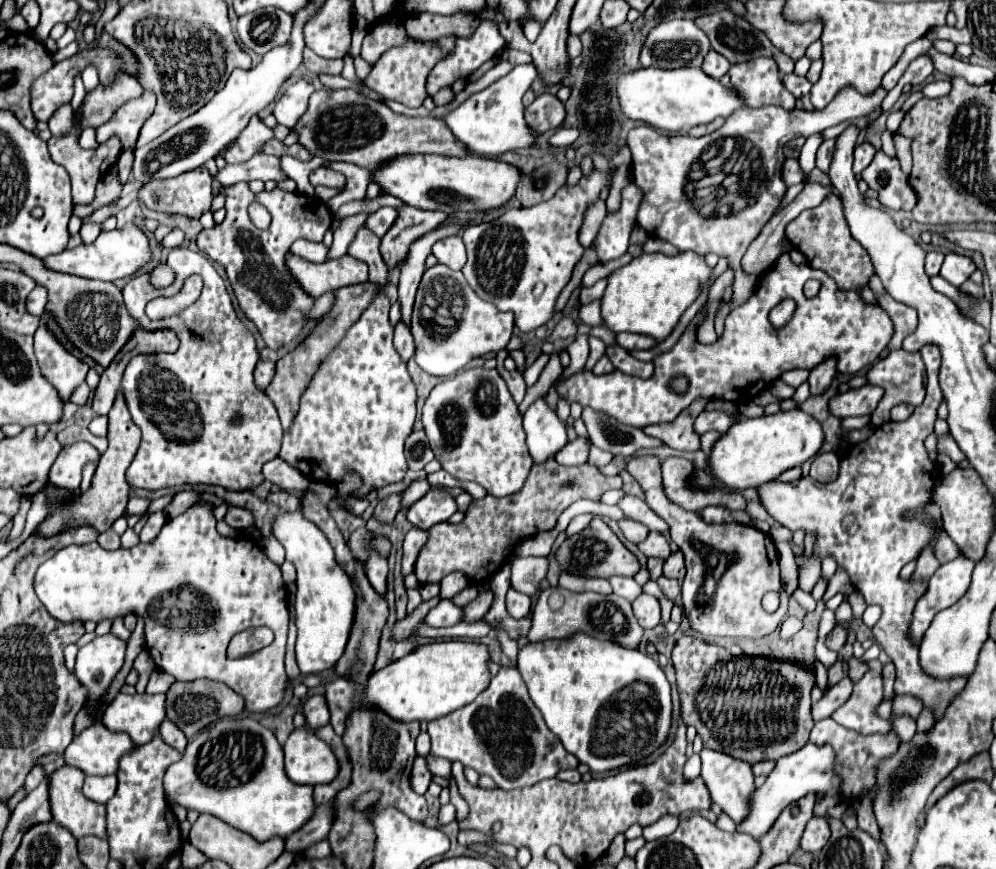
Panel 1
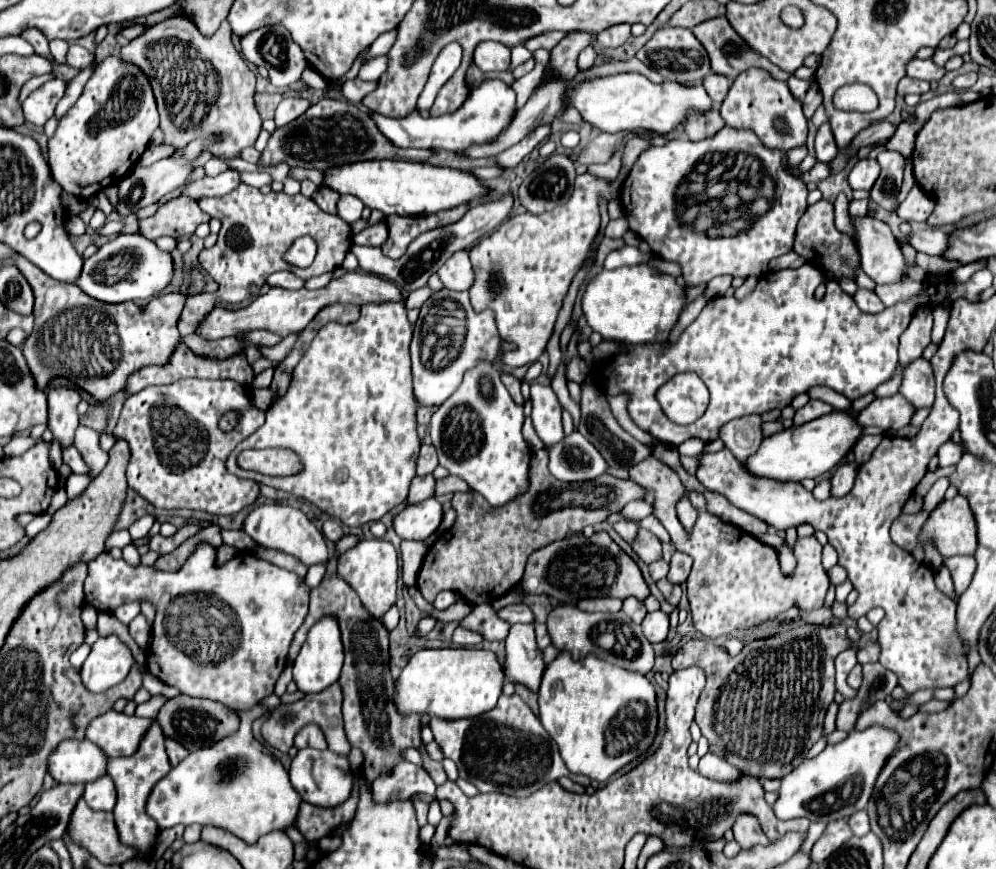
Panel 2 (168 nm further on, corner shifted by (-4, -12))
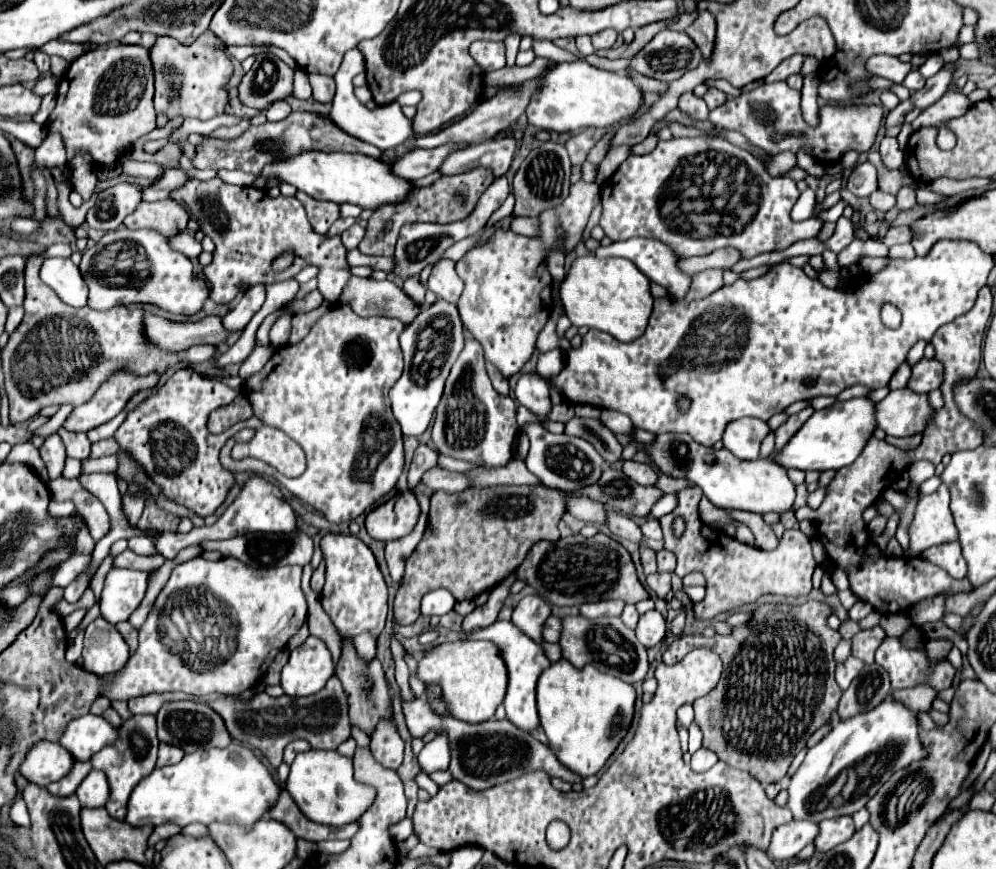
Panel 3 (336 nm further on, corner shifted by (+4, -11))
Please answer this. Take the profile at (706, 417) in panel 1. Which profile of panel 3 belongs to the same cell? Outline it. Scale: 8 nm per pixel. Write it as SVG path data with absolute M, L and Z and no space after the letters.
M744 417L744 419L732 421L726 427L724 445L740 459L758 459L760 445L770 431L772 429L768 427L768 423L754 417Z

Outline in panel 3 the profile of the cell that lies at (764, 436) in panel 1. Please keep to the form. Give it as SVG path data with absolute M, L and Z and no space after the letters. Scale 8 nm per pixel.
M858 397L850 401L836 401L832 407L814 411L814 415L802 425L802 429L790 439L790 443L772 459L782 467L802 469L802 471L828 471L850 465L858 453L864 449L872 437L876 425L876 403L868 397Z

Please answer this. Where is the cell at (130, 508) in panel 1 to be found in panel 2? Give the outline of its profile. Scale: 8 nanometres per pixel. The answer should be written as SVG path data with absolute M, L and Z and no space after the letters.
M118 530L118 532L114 532L110 538L108 538L108 542L106 542L106 552L110 550L110 548L124 548L128 542L132 542L132 538L130 538L130 532L128 530Z

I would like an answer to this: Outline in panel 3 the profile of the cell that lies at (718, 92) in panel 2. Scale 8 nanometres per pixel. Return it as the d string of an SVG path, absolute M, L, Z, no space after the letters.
M708 89L708 93L704 95L704 101L706 101L706 105L708 105L708 109L716 109L716 107L720 107L720 105L724 105L724 101L726 101L726 95L722 93L722 91L718 91L718 89Z

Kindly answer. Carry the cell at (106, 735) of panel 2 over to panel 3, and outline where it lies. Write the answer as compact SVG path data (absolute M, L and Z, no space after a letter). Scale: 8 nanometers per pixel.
M82 715L66 725L58 743L70 751L76 761L88 761L104 745L116 741L116 735L118 729L100 715Z

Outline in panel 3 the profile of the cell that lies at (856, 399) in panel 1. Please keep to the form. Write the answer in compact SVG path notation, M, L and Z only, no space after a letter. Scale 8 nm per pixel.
M896 389L886 395L876 405L878 427L894 437L924 435L924 429L932 421L936 409L930 405L926 393L916 393L912 389Z

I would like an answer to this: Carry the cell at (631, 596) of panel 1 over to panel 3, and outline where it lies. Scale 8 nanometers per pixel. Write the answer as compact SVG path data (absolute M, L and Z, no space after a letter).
M626 605L624 607L624 613L622 613L622 621L624 621L624 625L626 627L630 627L630 629L636 629L636 623L638 623L638 611L636 611L636 607L634 605Z

